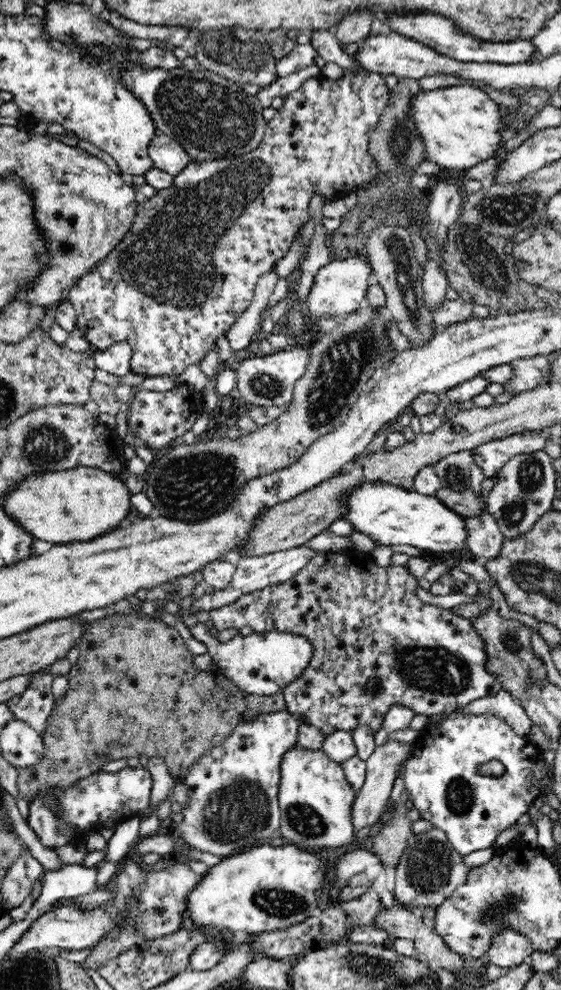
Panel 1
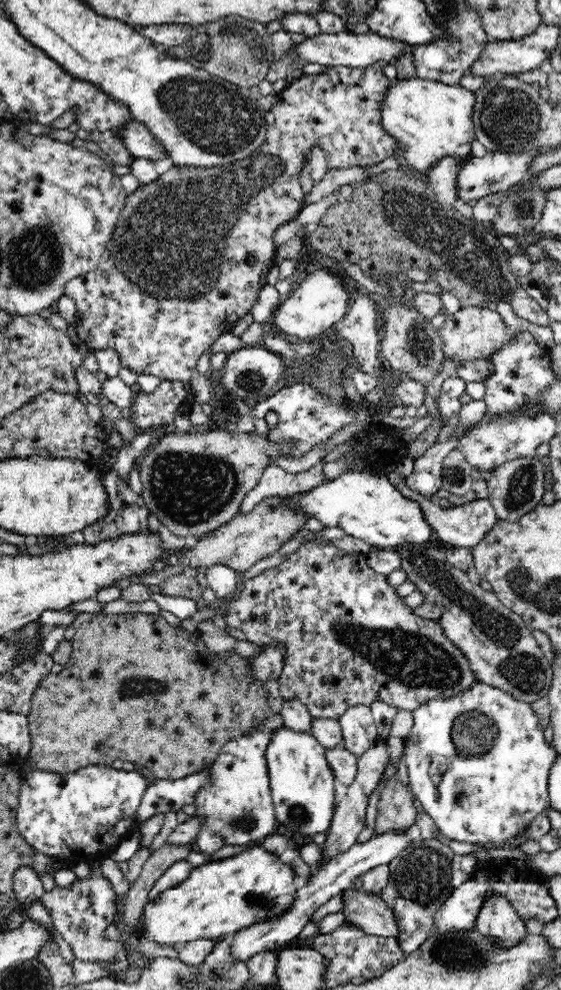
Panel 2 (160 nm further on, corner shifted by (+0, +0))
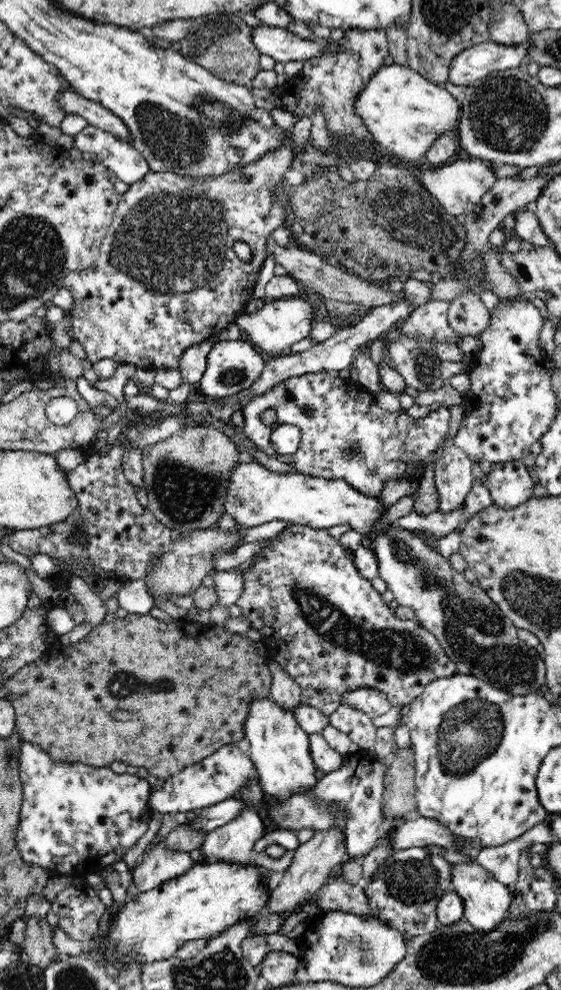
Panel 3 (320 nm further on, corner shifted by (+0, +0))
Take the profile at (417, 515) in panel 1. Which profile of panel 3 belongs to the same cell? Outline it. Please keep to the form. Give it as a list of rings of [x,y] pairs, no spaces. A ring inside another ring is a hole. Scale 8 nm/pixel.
[[[246,458],[234,468],[232,483],[226,493],[224,514],[235,518],[237,527],[252,528],[272,520],[284,520],[316,530],[348,524],[364,538],[374,538],[392,528],[391,524],[377,522],[380,514],[384,514],[390,506],[383,508],[379,495],[364,493],[341,477],[326,478],[298,472],[280,474],[268,470],[257,460]]]

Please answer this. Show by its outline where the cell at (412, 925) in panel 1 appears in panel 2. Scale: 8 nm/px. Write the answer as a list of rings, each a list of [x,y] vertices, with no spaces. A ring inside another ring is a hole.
[[[360,889],[344,890],[342,913],[349,924],[360,927],[369,935],[396,937],[399,933],[394,912],[378,895],[366,894]]]

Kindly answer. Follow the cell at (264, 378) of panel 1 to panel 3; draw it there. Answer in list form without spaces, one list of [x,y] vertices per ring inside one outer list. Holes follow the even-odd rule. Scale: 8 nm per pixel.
[[[224,340],[212,346],[208,358],[206,358],[206,370],[200,379],[200,390],[208,398],[227,397],[237,392],[248,390],[256,380],[260,379],[264,372],[266,362],[260,356],[254,346],[246,340]]]

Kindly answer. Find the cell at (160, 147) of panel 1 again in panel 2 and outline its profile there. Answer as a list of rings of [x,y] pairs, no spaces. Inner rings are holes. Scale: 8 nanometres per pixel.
[[[130,122],[120,137],[124,139],[124,145],[134,157],[142,157],[152,161],[169,158],[169,153],[165,152],[163,144],[160,144],[156,137],[143,124]]]

